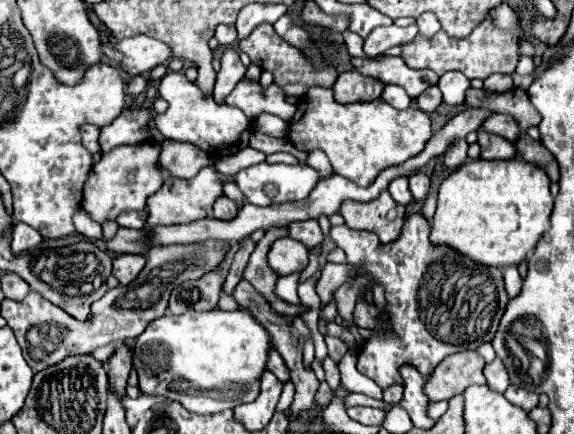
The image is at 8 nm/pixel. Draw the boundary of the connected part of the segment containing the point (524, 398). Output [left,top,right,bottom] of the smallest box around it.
[503,385,539,411]

